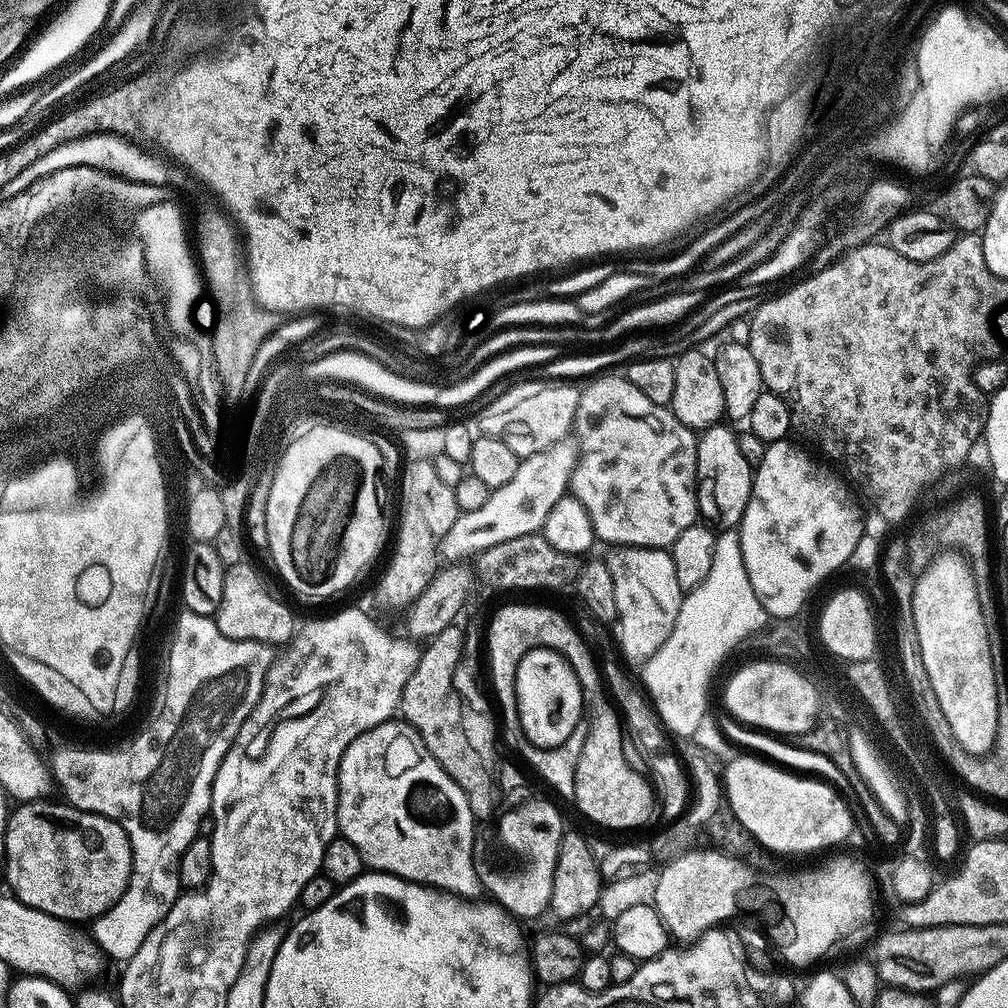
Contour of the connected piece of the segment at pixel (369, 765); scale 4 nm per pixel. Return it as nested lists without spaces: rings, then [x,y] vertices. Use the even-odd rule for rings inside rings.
[[[393,718],[363,732],[340,759],[336,775],[340,791],[336,803],[336,826],[339,835],[349,840],[362,854],[365,865],[378,872],[389,872],[415,884],[427,884],[456,896],[476,898],[481,895],[482,883],[474,870],[472,847],[478,835],[478,822],[466,802],[466,794],[438,766],[434,754],[426,750],[426,742],[403,718]]]

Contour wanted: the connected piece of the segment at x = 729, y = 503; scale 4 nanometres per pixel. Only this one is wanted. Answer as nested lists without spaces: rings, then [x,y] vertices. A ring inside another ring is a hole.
[[[719,422],[706,428],[696,442],[696,506],[699,515],[716,530],[732,530],[739,525],[750,502],[754,475],[754,468],[738,450],[737,433],[727,426]]]

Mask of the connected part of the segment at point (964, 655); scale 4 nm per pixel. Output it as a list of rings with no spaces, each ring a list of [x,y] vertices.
[[[956,550],[932,556],[927,568],[915,577],[912,604],[922,662],[952,733],[973,755],[989,753],[998,730],[998,694],[971,563]]]

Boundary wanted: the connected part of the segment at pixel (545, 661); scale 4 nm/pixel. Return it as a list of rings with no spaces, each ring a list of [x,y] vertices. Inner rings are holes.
[[[532,648],[529,650],[518,662],[516,694],[517,716],[520,719],[521,730],[534,746],[557,748],[567,744],[570,734],[574,734],[574,730],[581,727],[580,715],[583,717],[586,712],[584,695],[576,677],[576,669],[569,666],[566,658],[562,658],[562,654],[549,648]]]

